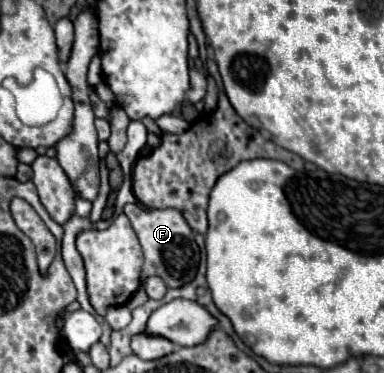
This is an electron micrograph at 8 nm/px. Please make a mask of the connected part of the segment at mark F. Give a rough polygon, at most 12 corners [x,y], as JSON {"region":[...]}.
{"region":[[124,207],[144,251],[140,281],[188,285],[200,247],[178,209]]}

